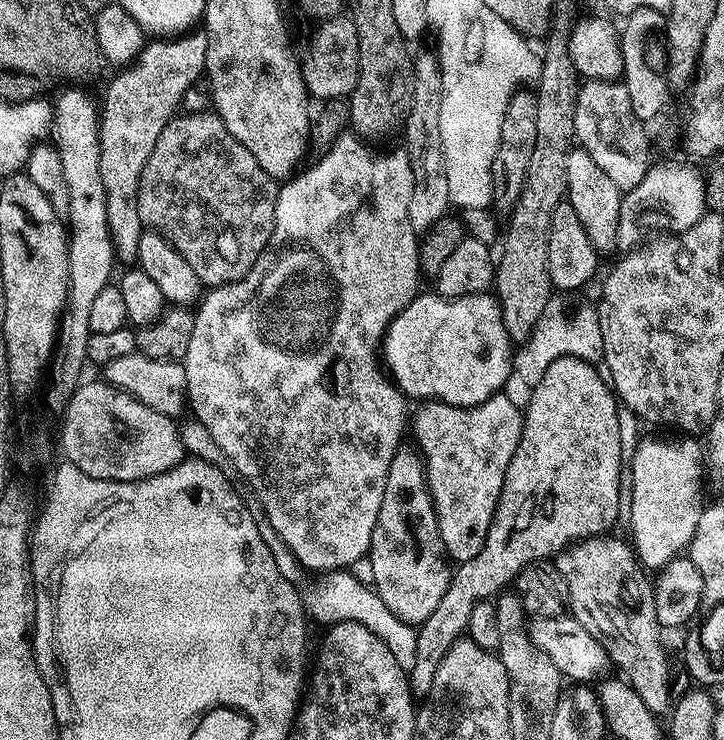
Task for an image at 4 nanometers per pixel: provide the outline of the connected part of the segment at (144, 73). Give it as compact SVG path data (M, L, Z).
M188 30L175 38L152 38L145 43L131 64L121 67L120 72L108 84L104 92L104 104L99 105L100 114L100 158L98 166L102 169L102 190L106 190L106 222L112 239L112 250L117 261L135 261L136 243L146 231L142 218L138 214L138 186L142 170L146 170L146 158L158 142L158 134L173 120L172 107L176 99L195 82L205 75L206 46L208 35L203 30Z

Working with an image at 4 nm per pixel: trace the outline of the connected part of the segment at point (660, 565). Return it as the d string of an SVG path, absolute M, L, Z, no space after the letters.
M676 434L673 440L663 440L660 436L648 436L636 449L631 449L630 460L632 456L632 501L627 501L626 504L626 520L628 516L628 524L632 527L632 537L630 537L630 543L635 551L637 560L640 561L641 565L645 569L651 570L661 570L664 569L675 556L681 555L687 549L688 543L694 538L694 530L698 526L698 518L702 514L704 505L706 503L706 497L704 497L704 460L706 464L706 452L702 447L701 441L699 439L693 438L688 434Z

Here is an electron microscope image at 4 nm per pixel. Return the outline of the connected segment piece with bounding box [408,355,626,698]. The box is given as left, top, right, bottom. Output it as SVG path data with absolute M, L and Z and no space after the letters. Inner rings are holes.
M579 355L560 356L550 363L542 380L533 388L533 396L522 412L524 425L520 445L514 450L514 458L510 458L510 466L506 466L502 494L486 542L474 558L455 565L450 586L446 586L446 594L442 594L442 602L438 602L434 614L419 625L418 658L414 658L408 677L413 697L427 697L434 686L434 674L442 658L446 658L452 643L467 633L470 610L474 610L478 602L499 597L507 589L504 587L507 584L509 587L528 564L547 561L583 540L611 533L616 519L619 516L621 519L620 459L626 456L626 448L624 452L624 444L620 441L621 409L609 381L580 359Z

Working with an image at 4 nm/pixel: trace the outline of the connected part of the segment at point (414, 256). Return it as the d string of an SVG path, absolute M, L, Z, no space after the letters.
M344 131L334 146L330 146L328 153L315 161L317 164L313 168L305 167L299 174L279 185L276 193L276 221L272 231L272 244L275 246L263 252L240 280L208 288L203 293L194 312L194 334L190 334L190 347L182 361L188 387L186 404L190 410L192 407L191 415L206 426L207 433L222 448L223 454L237 466L240 480L252 487L256 495L255 503L265 507L271 525L289 547L297 563L302 569L315 574L348 570L359 559L367 557L372 531L378 522L378 510L382 510L382 494L386 494L386 474L394 454L402 446L400 435L404 430L406 432L406 398L382 373L378 365L378 349L384 339L384 331L392 319L418 295L419 288L416 287L422 281L418 236L411 229L407 217L410 196L414 193L414 175L410 158L403 147L397 146L393 152L379 152L364 140L367 139L361 138L355 131Z

